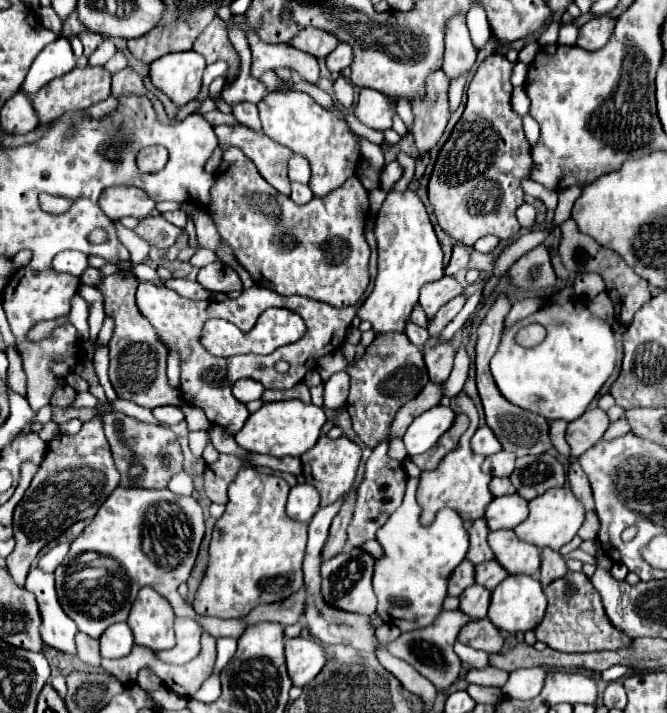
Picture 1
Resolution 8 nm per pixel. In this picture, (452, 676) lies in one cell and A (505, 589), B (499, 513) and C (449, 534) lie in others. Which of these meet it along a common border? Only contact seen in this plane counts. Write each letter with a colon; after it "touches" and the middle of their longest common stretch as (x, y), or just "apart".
A: apart
B: apart
C: touches (431, 623)

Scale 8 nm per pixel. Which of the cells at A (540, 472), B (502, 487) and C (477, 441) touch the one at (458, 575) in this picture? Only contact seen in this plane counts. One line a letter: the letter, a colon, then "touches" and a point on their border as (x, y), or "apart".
A: apart
B: apart
C: apart

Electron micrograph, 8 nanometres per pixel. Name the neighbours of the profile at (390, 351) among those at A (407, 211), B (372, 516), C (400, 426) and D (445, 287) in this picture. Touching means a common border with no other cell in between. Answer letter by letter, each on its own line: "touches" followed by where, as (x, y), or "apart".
A: touches (389, 333)
B: touches (379, 441)
C: touches (403, 405)
D: apart

